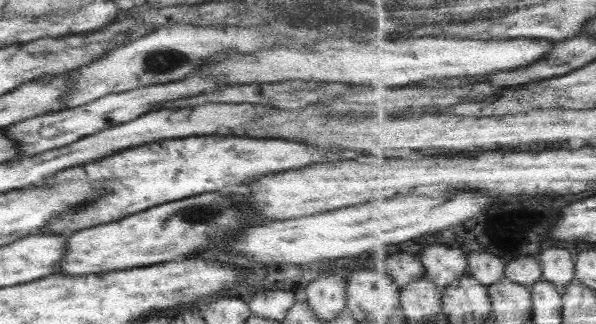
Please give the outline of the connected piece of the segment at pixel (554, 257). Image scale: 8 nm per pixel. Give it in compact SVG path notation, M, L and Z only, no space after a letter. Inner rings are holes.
M550 248L541 254L544 278L557 285L558 291L565 294L568 286L577 280L577 262L571 250Z

